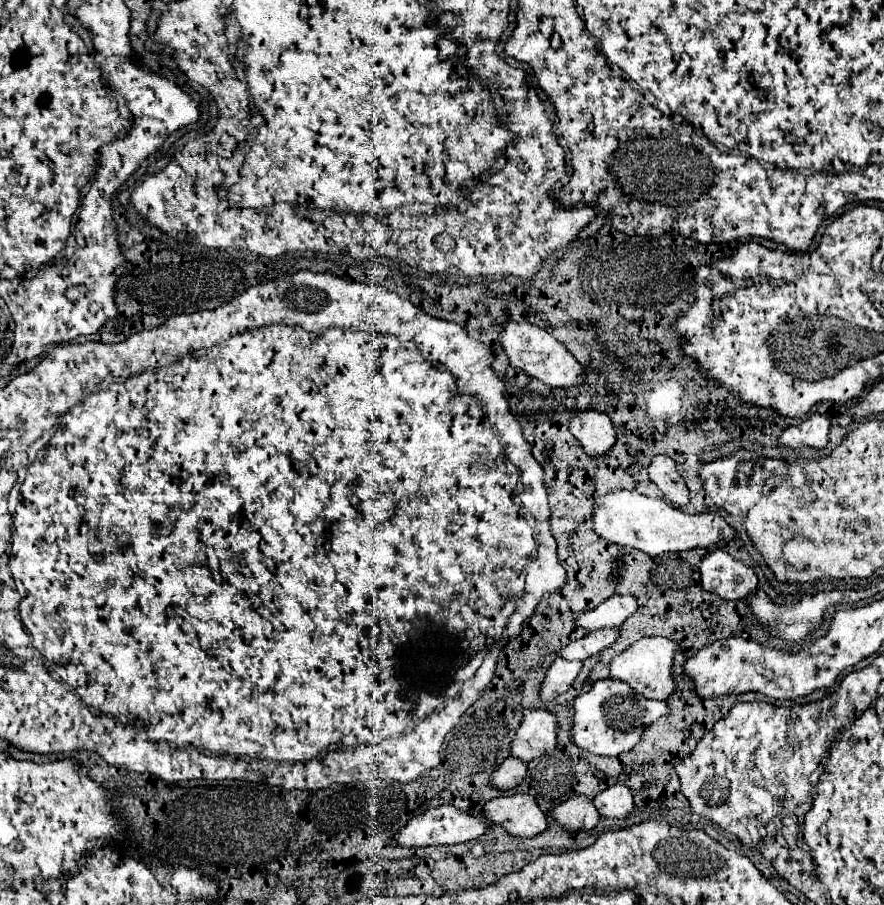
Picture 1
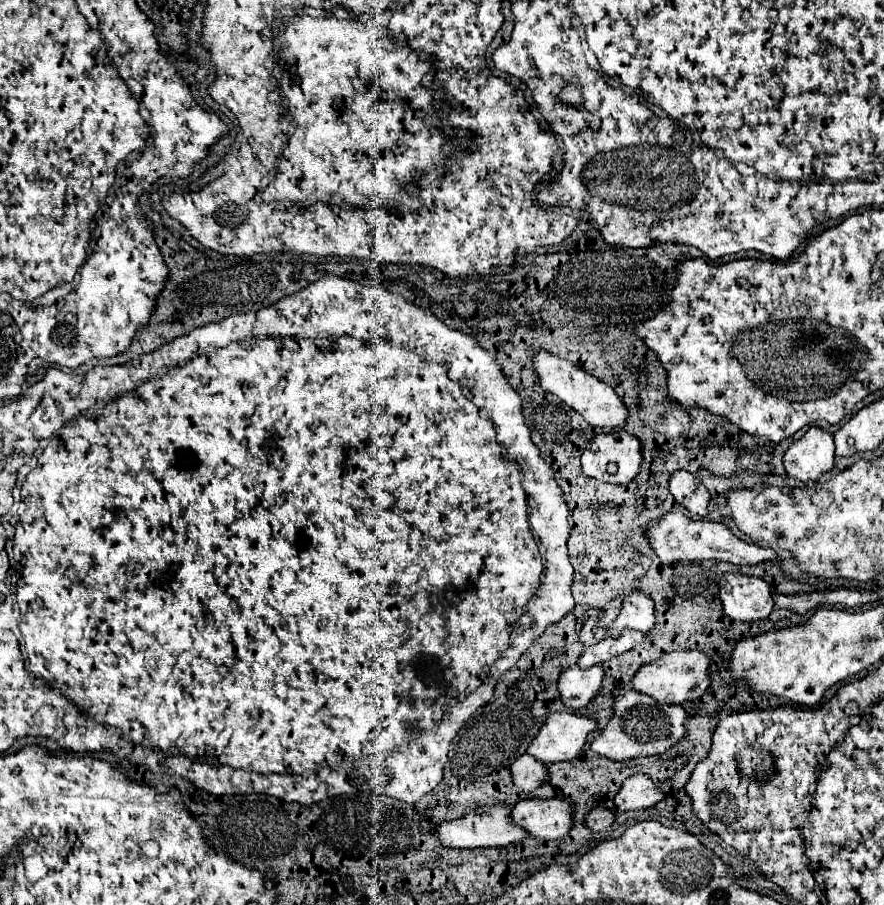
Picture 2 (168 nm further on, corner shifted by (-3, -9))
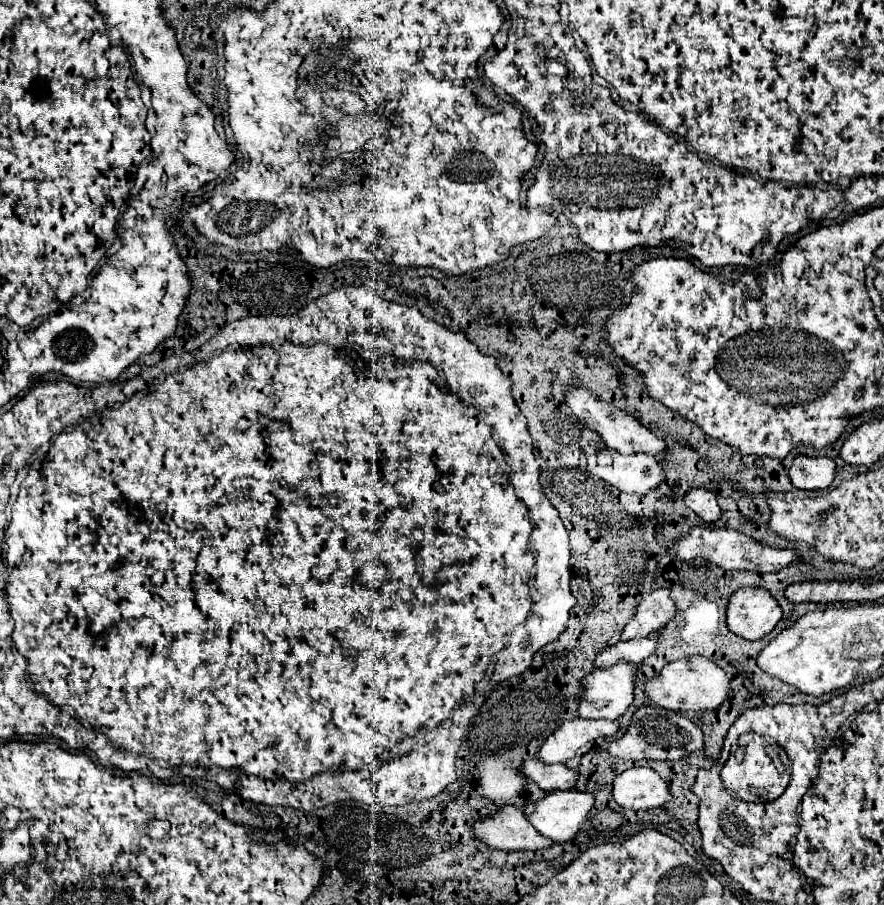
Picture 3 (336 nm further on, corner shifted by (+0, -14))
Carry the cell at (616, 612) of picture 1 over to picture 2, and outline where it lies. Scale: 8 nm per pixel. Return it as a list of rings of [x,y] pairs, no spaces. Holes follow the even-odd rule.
[[[632,593],[624,599],[622,611],[616,617],[616,621],[608,627],[608,637],[616,637],[624,629],[634,629],[634,631],[650,631],[654,627],[654,603],[650,597],[642,593]]]

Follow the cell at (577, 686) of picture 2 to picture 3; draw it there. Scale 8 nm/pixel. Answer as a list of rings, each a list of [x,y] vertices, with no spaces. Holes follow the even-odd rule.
[[[621,662],[609,668],[595,668],[587,680],[583,680],[583,692],[579,702],[581,718],[607,718],[617,720],[633,702],[637,664]]]

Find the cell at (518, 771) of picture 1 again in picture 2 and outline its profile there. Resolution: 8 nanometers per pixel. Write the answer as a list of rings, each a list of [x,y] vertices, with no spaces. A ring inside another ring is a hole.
[[[522,755],[512,763],[512,781],[520,791],[530,793],[536,787],[540,787],[544,779],[546,779],[546,765],[538,763],[534,757]]]

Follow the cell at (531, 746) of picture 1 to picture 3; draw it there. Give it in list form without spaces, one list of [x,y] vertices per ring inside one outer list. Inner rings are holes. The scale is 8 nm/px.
[[[567,720],[563,722],[539,748],[537,758],[545,764],[557,764],[571,760],[581,746],[601,738],[609,738],[619,730],[615,720]]]

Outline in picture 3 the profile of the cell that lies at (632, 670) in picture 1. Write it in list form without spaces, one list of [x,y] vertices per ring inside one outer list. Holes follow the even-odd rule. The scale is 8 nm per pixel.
[[[689,656],[679,662],[667,664],[663,672],[647,682],[647,702],[653,706],[661,706],[675,712],[699,712],[699,710],[717,710],[731,694],[729,676],[725,670],[721,670],[715,662],[701,658],[701,656]]]

